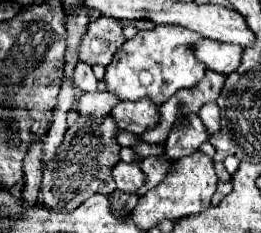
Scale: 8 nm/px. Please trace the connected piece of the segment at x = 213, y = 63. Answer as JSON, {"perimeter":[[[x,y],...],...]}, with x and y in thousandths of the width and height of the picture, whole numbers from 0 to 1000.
{"perimeter":[[[797,163],[743,180],[736,215],[766,266],[782,266],[805,300],[843,318],[897,309],[920,283],[920,249],[927,249],[927,197],[820,180]]]}

